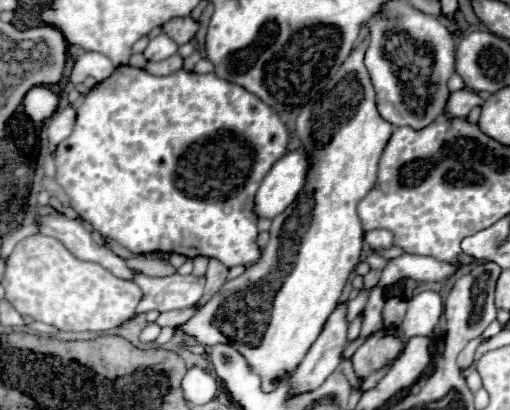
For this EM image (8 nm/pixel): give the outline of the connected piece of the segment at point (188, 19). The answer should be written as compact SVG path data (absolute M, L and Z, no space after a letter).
M184 16L184 18L172 18L170 22L166 22L162 28L158 26L158 28L154 28L152 32L150 32L150 36L156 36L156 34L166 34L166 36L170 36L178 46L182 46L182 44L186 44L186 42L190 42L192 38L194 38L194 34L198 32L198 28L200 28L200 22L198 20L194 20L192 16Z

